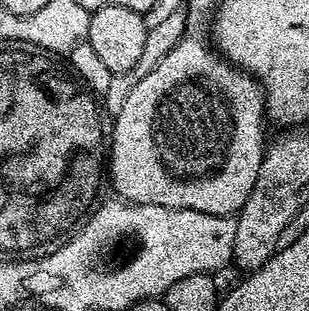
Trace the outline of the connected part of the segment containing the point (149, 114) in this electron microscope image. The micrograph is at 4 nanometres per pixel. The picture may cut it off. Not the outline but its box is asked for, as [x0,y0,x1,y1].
[109,33,265,216]

